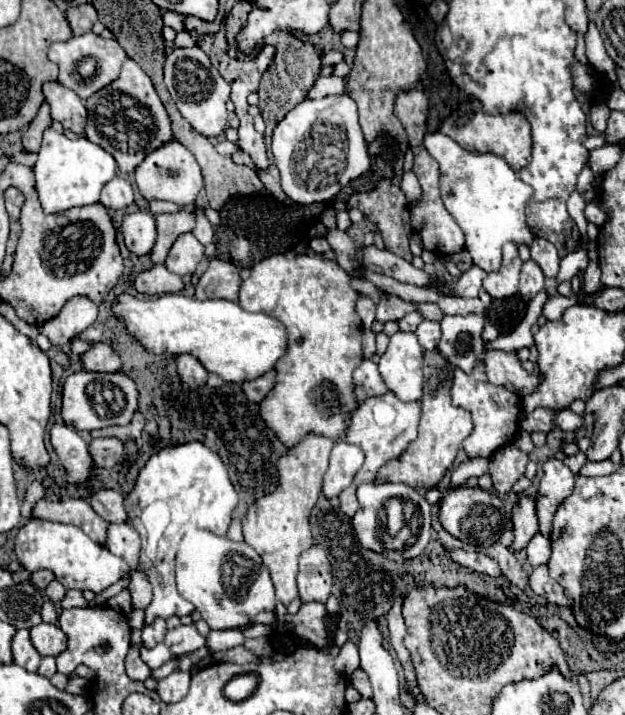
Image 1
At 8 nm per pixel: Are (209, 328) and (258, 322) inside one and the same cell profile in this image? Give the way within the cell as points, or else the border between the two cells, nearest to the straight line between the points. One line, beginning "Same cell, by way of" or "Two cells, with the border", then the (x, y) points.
Same cell, by way of (232, 327)

